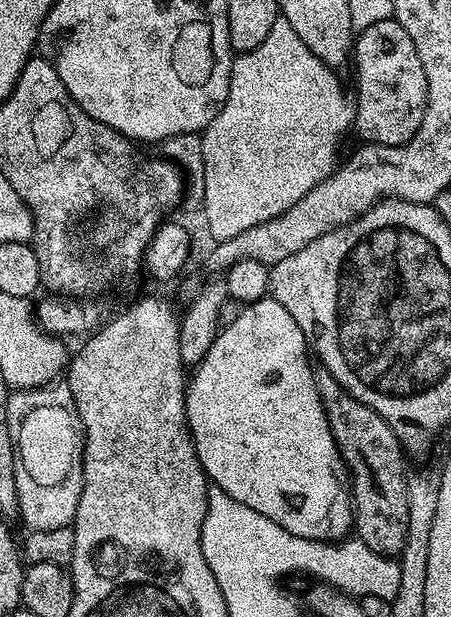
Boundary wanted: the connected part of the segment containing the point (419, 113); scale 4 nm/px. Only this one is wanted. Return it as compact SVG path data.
M385 19L384 21L376 21L376 25L368 25L368 29L357 32L354 40L354 50L352 52L352 67L358 70L358 99L356 95L356 110L354 113L353 126L358 127L358 131L363 135L366 143L383 143L389 147L399 147L404 145L416 133L416 129L422 123L424 117L424 109L426 108L426 94L428 93L428 81L424 77L424 65L420 65L420 56L416 53L416 45L412 45L412 37L408 37L404 25L400 25L397 19Z

